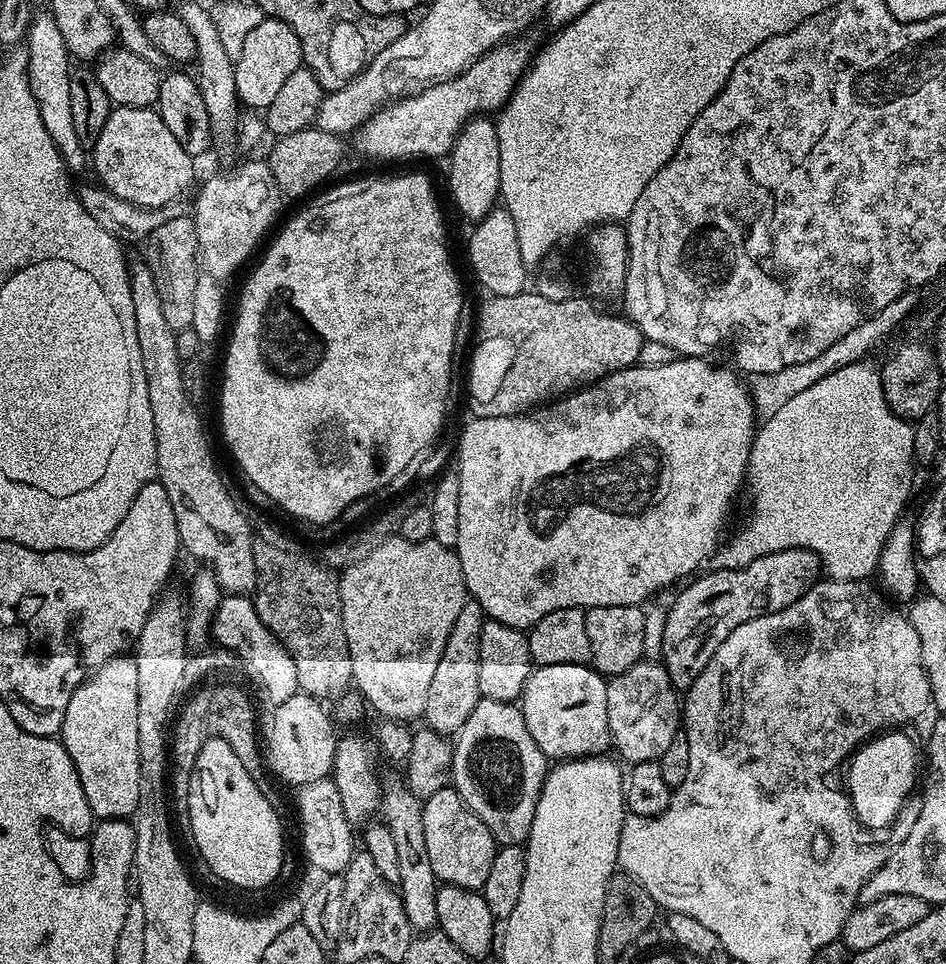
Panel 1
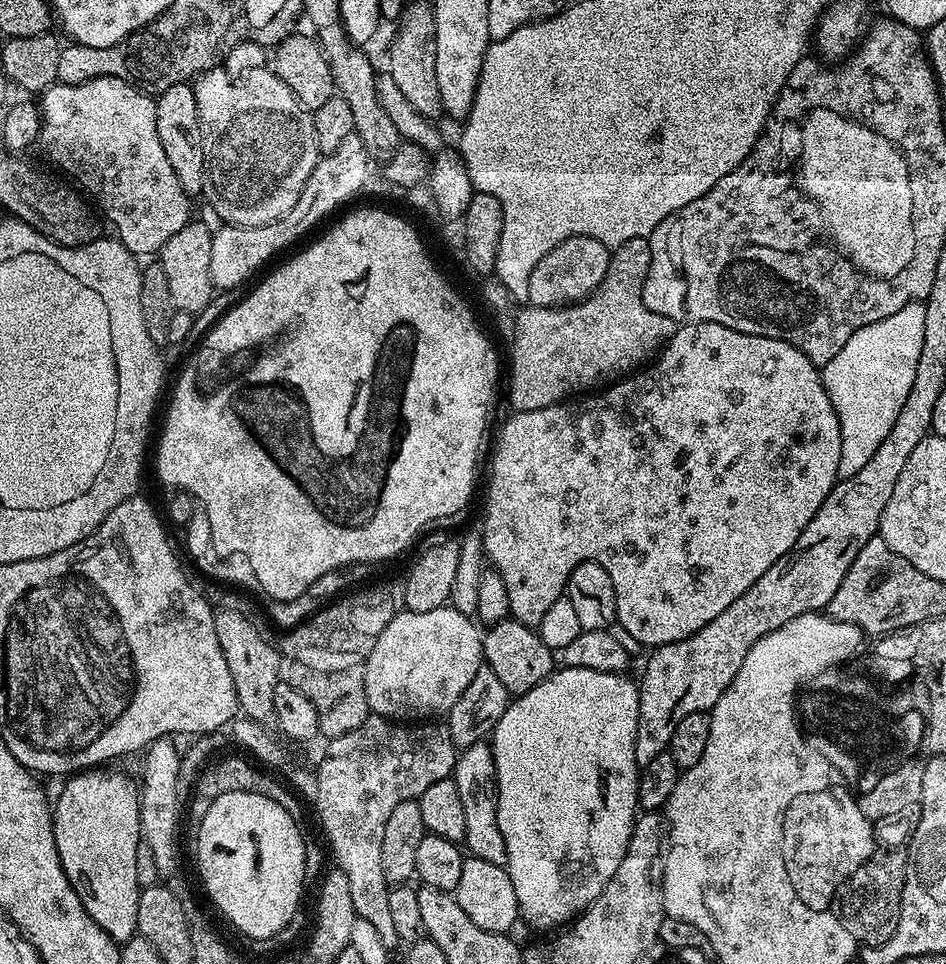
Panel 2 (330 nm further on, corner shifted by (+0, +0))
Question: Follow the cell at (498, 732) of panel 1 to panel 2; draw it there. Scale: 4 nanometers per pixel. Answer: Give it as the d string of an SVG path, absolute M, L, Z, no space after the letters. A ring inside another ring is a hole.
M479 742L463 749L456 758L454 779L458 786L458 798L462 798L462 810L466 814L463 843L466 848L468 844L467 851L486 862L507 865L506 841L502 839L502 830L498 830L498 794L491 743Z

